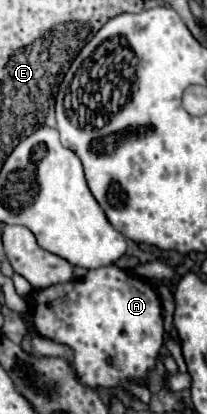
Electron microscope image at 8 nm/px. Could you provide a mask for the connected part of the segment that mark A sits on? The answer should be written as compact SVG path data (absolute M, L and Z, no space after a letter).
M110 264L104 268L90 270L82 280L72 280L66 284L38 290L32 296L30 306L34 308L34 326L44 338L72 346L72 364L84 386L128 386L130 378L144 380L146 372L154 368L154 362L162 348L162 316L160 298L150 282L130 276L126 270Z

